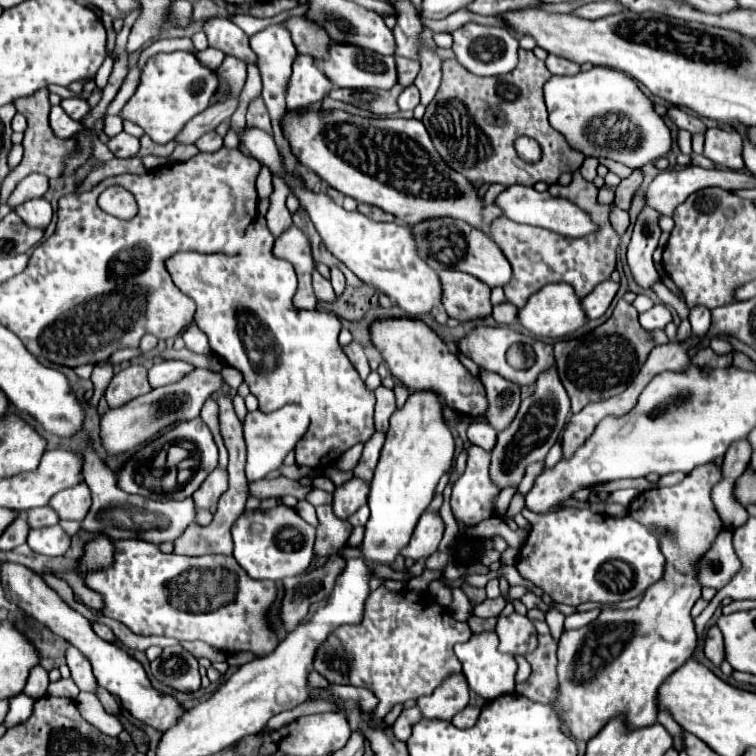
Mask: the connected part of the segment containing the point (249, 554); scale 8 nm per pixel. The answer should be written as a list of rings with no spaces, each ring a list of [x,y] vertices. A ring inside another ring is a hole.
[[[275,506],[271,510],[245,510],[233,526],[233,556],[239,566],[255,580],[283,580],[303,574],[313,560],[315,528],[309,526],[295,508]]]

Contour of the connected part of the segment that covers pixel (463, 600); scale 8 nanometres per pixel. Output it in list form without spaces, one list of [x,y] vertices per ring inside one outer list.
[[[457,586],[457,588],[451,588],[451,592],[453,592],[453,606],[451,606],[451,614],[453,614],[453,618],[459,618],[461,622],[465,622],[467,618],[469,618],[469,598],[467,598],[467,594],[463,592],[463,588],[461,586]]]

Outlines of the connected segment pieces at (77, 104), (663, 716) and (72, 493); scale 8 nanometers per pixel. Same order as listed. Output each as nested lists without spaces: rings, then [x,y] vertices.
[[[67,98],[67,100],[61,100],[61,106],[63,106],[63,110],[73,120],[81,120],[89,112],[89,102],[83,100],[83,98]]]
[[[661,710],[659,712],[659,722],[673,734],[673,738],[675,738],[675,748],[679,748],[679,742],[681,742],[681,728],[677,726],[677,722],[671,718],[671,714],[667,712],[667,710]]]
[[[79,482],[77,486],[55,494],[49,506],[59,514],[61,520],[81,522],[91,508],[91,490],[85,482]]]

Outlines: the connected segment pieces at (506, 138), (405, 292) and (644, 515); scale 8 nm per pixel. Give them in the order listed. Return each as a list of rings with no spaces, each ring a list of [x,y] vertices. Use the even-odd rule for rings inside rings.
[[[519,50],[519,64],[513,72],[501,76],[505,84],[513,84],[515,92],[507,92],[505,98],[501,98],[499,92],[499,114],[497,114],[497,76],[487,76],[479,78],[471,74],[467,68],[459,66],[457,60],[445,60],[443,62],[443,80],[439,86],[437,96],[433,102],[427,106],[427,112],[423,116],[423,124],[427,126],[427,132],[437,148],[437,152],[443,156],[443,160],[457,172],[465,174],[475,186],[481,186],[483,182],[499,182],[505,186],[511,184],[523,184],[523,186],[533,186],[535,182],[543,180],[547,184],[555,184],[561,172],[575,172],[581,168],[585,154],[567,146],[567,140],[553,130],[553,126],[547,120],[547,108],[543,102],[543,84],[551,78],[551,72],[547,70],[545,62],[539,60],[531,50]],[[519,136],[527,136],[537,140],[541,146],[541,158],[537,162],[523,160],[517,150],[515,150],[515,140]]]
[[[249,128],[241,132],[241,140],[253,158],[257,158],[263,166],[269,166],[273,174],[281,174],[287,180],[293,194],[299,198],[301,206],[311,216],[327,250],[335,258],[339,258],[355,276],[359,276],[365,284],[373,286],[377,292],[389,296],[401,310],[407,312],[407,316],[421,316],[433,312],[435,308],[441,308],[443,286],[439,282],[439,274],[431,266],[427,266],[423,258],[419,258],[419,252],[415,250],[415,236],[411,236],[411,228],[407,224],[373,222],[359,214],[357,210],[355,212],[343,210],[325,192],[313,194],[303,186],[303,182],[299,182],[297,178],[293,178],[293,174],[285,170],[275,140],[267,132],[259,128]]]
[[[707,464],[703,468],[695,468],[685,476],[683,482],[671,488],[651,488],[639,494],[631,506],[629,514],[641,524],[653,524],[661,530],[665,526],[671,536],[661,540],[661,550],[667,558],[665,578],[645,592],[639,606],[629,610],[601,610],[599,618],[579,630],[565,630],[559,640],[559,702],[551,704],[557,712],[565,708],[567,726],[577,740],[593,738],[613,716],[625,714],[631,726],[649,726],[657,722],[657,696],[659,684],[663,684],[679,666],[683,666],[695,652],[697,634],[693,628],[691,608],[701,598],[701,584],[695,580],[695,562],[711,548],[713,538],[721,530],[719,514],[711,502],[711,488],[721,480],[721,468],[717,464]]]

